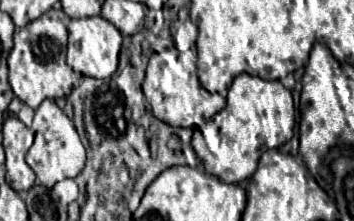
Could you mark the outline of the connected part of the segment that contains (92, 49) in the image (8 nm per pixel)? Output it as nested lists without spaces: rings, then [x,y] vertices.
[[[102,17],[72,19],[68,25],[68,65],[84,77],[108,79],[118,67],[120,45],[122,45],[120,31]]]

